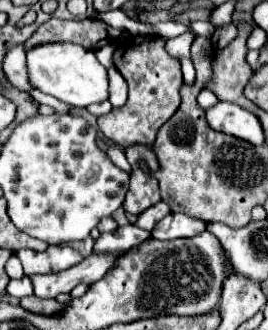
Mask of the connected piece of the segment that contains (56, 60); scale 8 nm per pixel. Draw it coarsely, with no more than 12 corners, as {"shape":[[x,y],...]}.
{"shape":[[75,43],[27,51],[31,83],[75,107],[109,99],[109,75]]}

